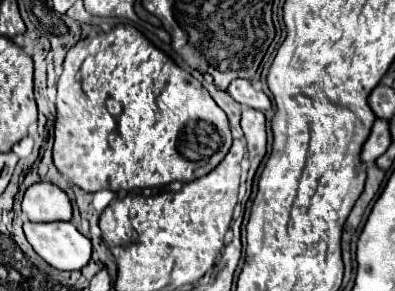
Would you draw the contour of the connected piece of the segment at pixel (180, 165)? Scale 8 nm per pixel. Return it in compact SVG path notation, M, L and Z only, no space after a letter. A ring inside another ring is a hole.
M119 24L107 34L97 34L95 38L79 40L69 52L63 62L63 74L57 82L57 114L59 114L59 128L55 130L55 146L53 146L53 162L57 170L67 176L75 186L85 192L99 192L103 188L119 192L119 190L135 190L145 186L165 186L175 180L179 182L193 182L205 174L209 174L229 152L231 148L231 132L229 120L225 112L213 102L211 94L203 88L203 84L193 78L189 72L179 68L167 54L155 48L137 28L129 24Z

